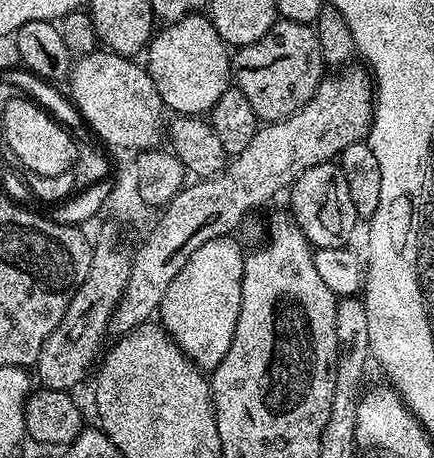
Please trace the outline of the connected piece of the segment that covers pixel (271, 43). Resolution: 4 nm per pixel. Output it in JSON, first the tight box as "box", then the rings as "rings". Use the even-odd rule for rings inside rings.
{"box":[234,20,326,122],"rings":[[[281,20],[268,30],[263,39],[253,45],[237,48],[234,53],[234,85],[246,95],[250,107],[254,107],[261,122],[285,121],[294,115],[316,93],[325,76],[326,62],[320,50],[320,39],[307,24],[299,21]]]}

